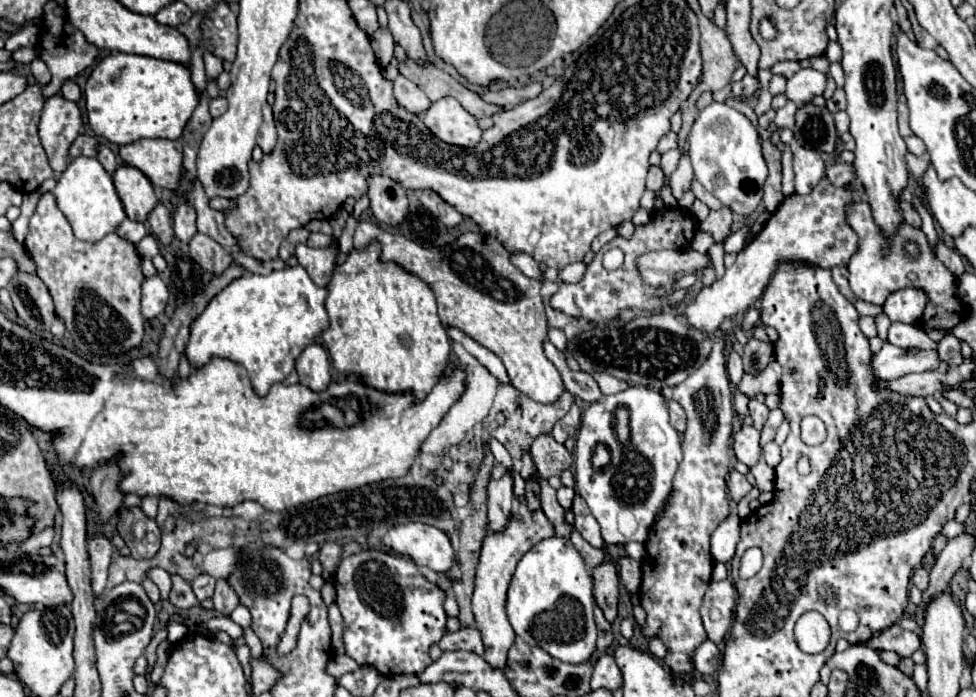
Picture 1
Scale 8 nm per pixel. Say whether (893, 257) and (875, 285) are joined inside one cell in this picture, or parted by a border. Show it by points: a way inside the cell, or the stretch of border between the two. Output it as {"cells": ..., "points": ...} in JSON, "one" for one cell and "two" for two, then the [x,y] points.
{"cells":"one","points":[[885,274]]}

